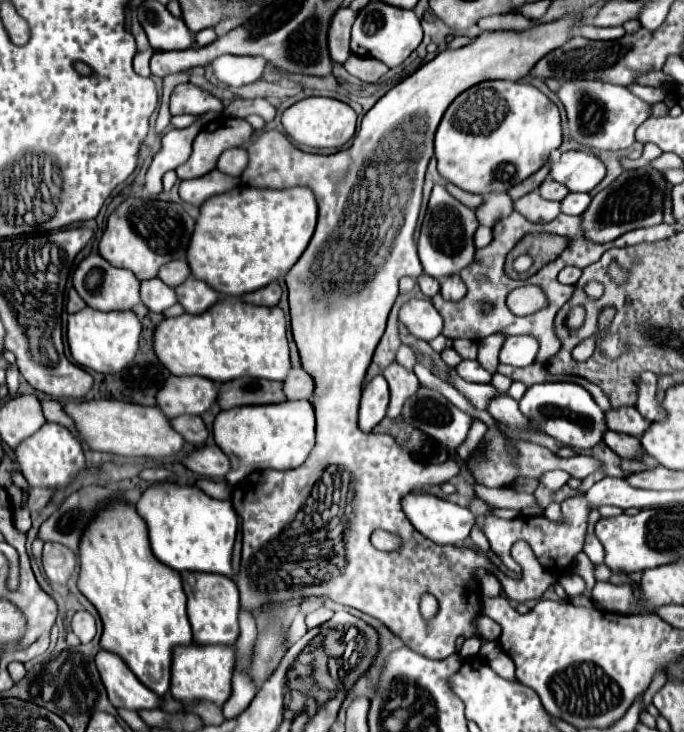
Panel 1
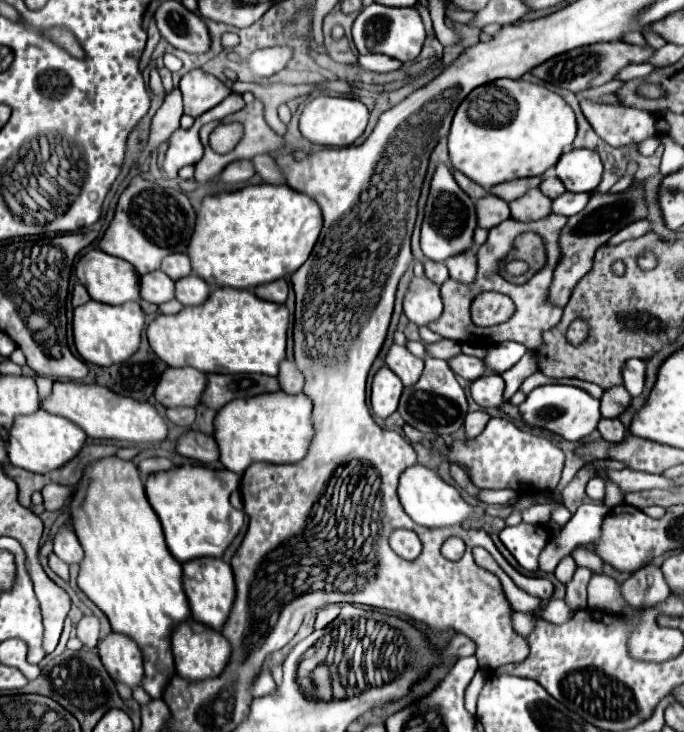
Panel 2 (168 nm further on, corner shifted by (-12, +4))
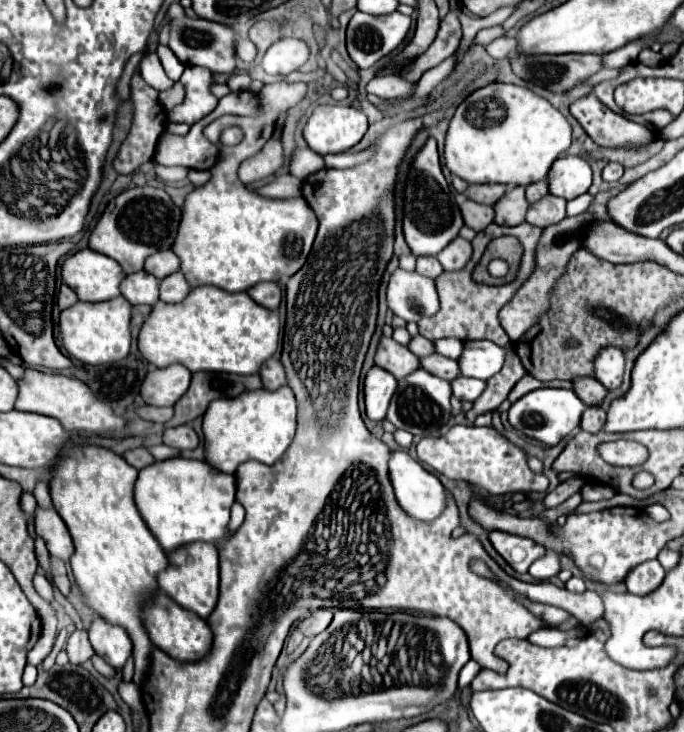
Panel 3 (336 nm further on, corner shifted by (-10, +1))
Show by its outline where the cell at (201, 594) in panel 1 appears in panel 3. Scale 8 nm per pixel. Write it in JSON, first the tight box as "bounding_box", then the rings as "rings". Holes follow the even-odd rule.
{"bounding_box":[158,545,220,619],"rings":[[[190,545],[190,549],[178,549],[178,553],[168,553],[168,561],[170,569],[158,575],[158,585],[162,585],[162,591],[180,607],[206,619],[216,609],[220,591],[220,565],[216,545]]]}

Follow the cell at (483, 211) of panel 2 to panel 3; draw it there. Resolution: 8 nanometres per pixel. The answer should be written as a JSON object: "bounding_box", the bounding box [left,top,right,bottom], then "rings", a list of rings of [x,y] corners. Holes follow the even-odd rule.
{"bounding_box":[460,199,494,233],"rings":[[[466,199],[464,203],[460,203],[460,209],[464,215],[464,223],[476,233],[486,229],[490,223],[494,223],[494,207]]]}

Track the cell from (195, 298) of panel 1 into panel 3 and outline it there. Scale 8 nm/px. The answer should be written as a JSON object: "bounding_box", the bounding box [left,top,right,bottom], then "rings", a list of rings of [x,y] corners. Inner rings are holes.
{"bounding_box":[160,273,192,303],"rings":[[[174,273],[160,281],[160,301],[164,303],[180,303],[188,297],[192,287],[188,285],[184,273]]]}

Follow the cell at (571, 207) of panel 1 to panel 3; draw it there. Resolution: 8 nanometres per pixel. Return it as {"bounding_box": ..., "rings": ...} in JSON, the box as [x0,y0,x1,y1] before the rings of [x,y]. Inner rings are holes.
{"bounding_box":[526,195,566,227],"rings":[[[546,195],[542,201],[536,201],[530,205],[530,211],[526,215],[526,221],[536,227],[548,227],[566,217],[566,199],[556,195]]]}

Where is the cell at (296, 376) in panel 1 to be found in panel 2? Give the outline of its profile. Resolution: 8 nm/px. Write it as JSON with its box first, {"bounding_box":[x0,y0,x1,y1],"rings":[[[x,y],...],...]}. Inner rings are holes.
{"bounding_box":[276,360,304,394],"rings":[[[292,360],[280,362],[280,374],[276,378],[280,378],[282,392],[286,392],[286,394],[300,394],[302,392],[304,378]]]}

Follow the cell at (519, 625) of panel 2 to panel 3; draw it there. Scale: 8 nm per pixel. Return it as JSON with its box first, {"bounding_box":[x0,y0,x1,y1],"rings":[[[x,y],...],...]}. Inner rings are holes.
{"bounding_box":[528,627,570,647],"rings":[[[540,627],[532,635],[528,635],[528,641],[540,647],[558,647],[558,645],[564,645],[568,637],[570,633],[560,631],[556,627]]]}

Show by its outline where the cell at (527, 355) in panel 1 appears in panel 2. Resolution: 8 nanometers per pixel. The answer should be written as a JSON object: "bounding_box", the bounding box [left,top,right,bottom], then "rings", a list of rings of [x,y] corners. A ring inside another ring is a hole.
{"bounding_box":[482,342,528,374],"rings":[[[498,342],[486,350],[482,362],[488,374],[502,374],[508,368],[512,368],[526,352],[528,348],[520,342]]]}

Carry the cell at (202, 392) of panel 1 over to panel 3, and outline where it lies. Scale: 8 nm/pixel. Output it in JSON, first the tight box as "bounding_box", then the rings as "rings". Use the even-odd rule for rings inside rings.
{"bounding_box":[140,365,192,407],"rings":[[[184,365],[152,369],[140,387],[140,395],[148,405],[172,407],[190,387],[190,379],[192,373]]]}

